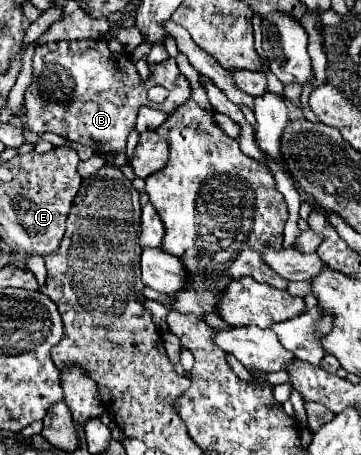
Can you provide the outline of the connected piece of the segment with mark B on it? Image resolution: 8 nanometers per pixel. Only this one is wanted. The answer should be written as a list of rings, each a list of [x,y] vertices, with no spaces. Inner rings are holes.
[[[76,39],[76,41],[54,41],[36,47],[34,53],[34,65],[32,65],[32,83],[26,89],[24,95],[24,141],[26,143],[38,143],[44,133],[56,133],[64,139],[88,145],[92,149],[98,149],[98,153],[124,153],[126,151],[126,139],[128,133],[136,125],[138,109],[144,105],[156,107],[164,113],[172,113],[180,101],[186,101],[190,97],[190,83],[180,73],[176,61],[170,57],[158,65],[150,67],[150,79],[140,81],[134,65],[130,63],[126,53],[112,53],[106,49],[102,39]],[[152,85],[162,85],[170,89],[170,95],[164,103],[154,103],[148,99],[148,89]]]

